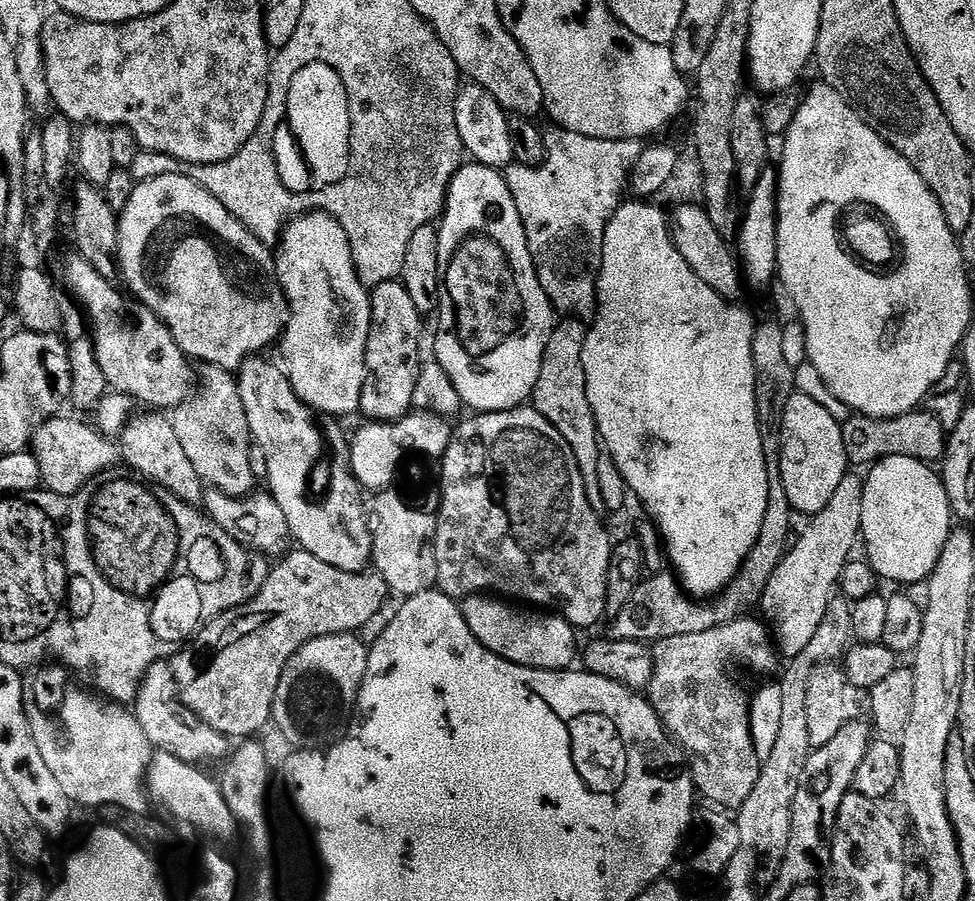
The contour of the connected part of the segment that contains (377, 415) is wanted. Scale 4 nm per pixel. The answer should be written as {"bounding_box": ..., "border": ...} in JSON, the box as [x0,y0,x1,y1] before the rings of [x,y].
{"bounding_box":[359,279,424,422],"border":[[[399,279],[387,280],[371,289],[372,297],[372,329],[366,346],[366,369],[364,389],[360,399],[359,411],[368,415],[372,422],[400,420],[414,408],[414,386],[418,386],[418,374],[422,367],[420,360],[420,339],[424,336],[424,324],[421,312],[414,306],[414,301],[407,293],[406,286]]]}

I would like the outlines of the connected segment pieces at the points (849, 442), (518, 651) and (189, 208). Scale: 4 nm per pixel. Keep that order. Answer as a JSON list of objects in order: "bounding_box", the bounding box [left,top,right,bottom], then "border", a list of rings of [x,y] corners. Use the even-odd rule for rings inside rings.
[{"bounding_box":[840,410,946,466],"border":[[[931,410],[907,412],[894,418],[870,418],[869,416],[854,414],[849,420],[841,423],[840,429],[842,430],[842,446],[846,446],[846,458],[853,465],[864,464],[863,466],[871,466],[877,464],[880,460],[894,458],[895,456],[933,462],[932,460],[939,461],[944,455],[946,430],[942,426],[942,422],[938,422],[938,418]]]},{"bounding_box":[459,594,578,672],"border":[[[477,594],[466,596],[459,601],[462,618],[466,618],[466,626],[494,654],[514,662],[518,666],[527,668],[541,668],[551,672],[562,672],[577,663],[578,648],[576,652],[577,629],[571,622],[559,614],[549,614],[544,610],[525,610],[523,607],[515,608],[515,603],[504,598],[497,598],[492,594]]]},{"bounding_box":[118,171,288,373],"border":[[[183,171],[178,174],[162,174],[158,178],[139,181],[135,185],[132,197],[128,199],[128,204],[119,213],[119,218],[118,268],[122,273],[122,280],[124,276],[125,282],[128,283],[127,291],[168,325],[185,356],[193,361],[204,360],[200,362],[205,362],[216,368],[225,368],[227,372],[235,373],[244,365],[248,357],[263,353],[265,351],[263,348],[270,347],[275,340],[277,343],[283,337],[288,326],[288,300],[284,297],[284,291],[276,273],[276,257],[273,249],[263,240],[258,239],[237,216],[230,214],[230,210],[226,210],[226,206],[222,206],[218,197],[210,194],[210,190],[203,188],[198,181],[191,180]]]}]

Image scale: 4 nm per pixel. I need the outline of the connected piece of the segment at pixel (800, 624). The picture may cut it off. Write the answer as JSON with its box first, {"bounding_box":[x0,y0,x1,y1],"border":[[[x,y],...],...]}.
{"bounding_box":[758,474,864,657],"border":[[[855,474],[844,476],[842,482],[838,482],[830,502],[826,502],[826,507],[809,519],[806,530],[795,537],[794,543],[781,558],[778,570],[774,570],[774,574],[770,574],[770,582],[766,582],[764,597],[760,599],[758,608],[764,611],[763,619],[781,657],[802,654],[802,650],[810,646],[814,634],[818,634],[822,618],[826,618],[842,570],[853,559],[855,552],[852,551],[856,544],[858,548],[862,536],[864,482],[863,475]]]}

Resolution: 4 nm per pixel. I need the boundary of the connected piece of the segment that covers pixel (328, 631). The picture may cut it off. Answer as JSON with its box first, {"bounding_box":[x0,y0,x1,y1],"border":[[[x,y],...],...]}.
{"bounding_box":[171,550,390,738],"border":[[[303,550],[295,551],[288,557],[285,555],[279,561],[281,564],[269,571],[262,590],[254,599],[231,608],[229,612],[223,612],[221,616],[215,616],[196,633],[187,647],[175,653],[171,661],[180,701],[194,710],[194,714],[198,714],[198,718],[202,718],[206,726],[214,726],[214,730],[226,737],[252,738],[260,734],[256,732],[269,727],[274,694],[278,694],[282,670],[286,670],[290,658],[294,658],[294,654],[302,646],[306,646],[306,642],[319,636],[359,633],[360,628],[366,626],[367,620],[373,614],[378,614],[384,604],[389,603],[390,593],[386,582],[374,570],[338,570],[322,562],[322,558],[314,558],[314,554]]]}

